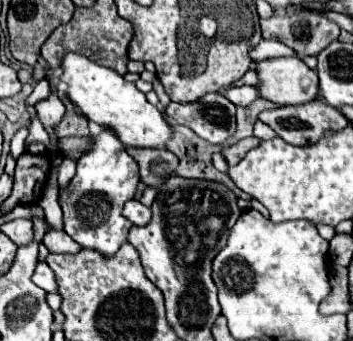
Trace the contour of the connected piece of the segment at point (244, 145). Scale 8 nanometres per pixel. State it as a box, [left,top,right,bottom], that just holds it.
[222,137,260,165]

